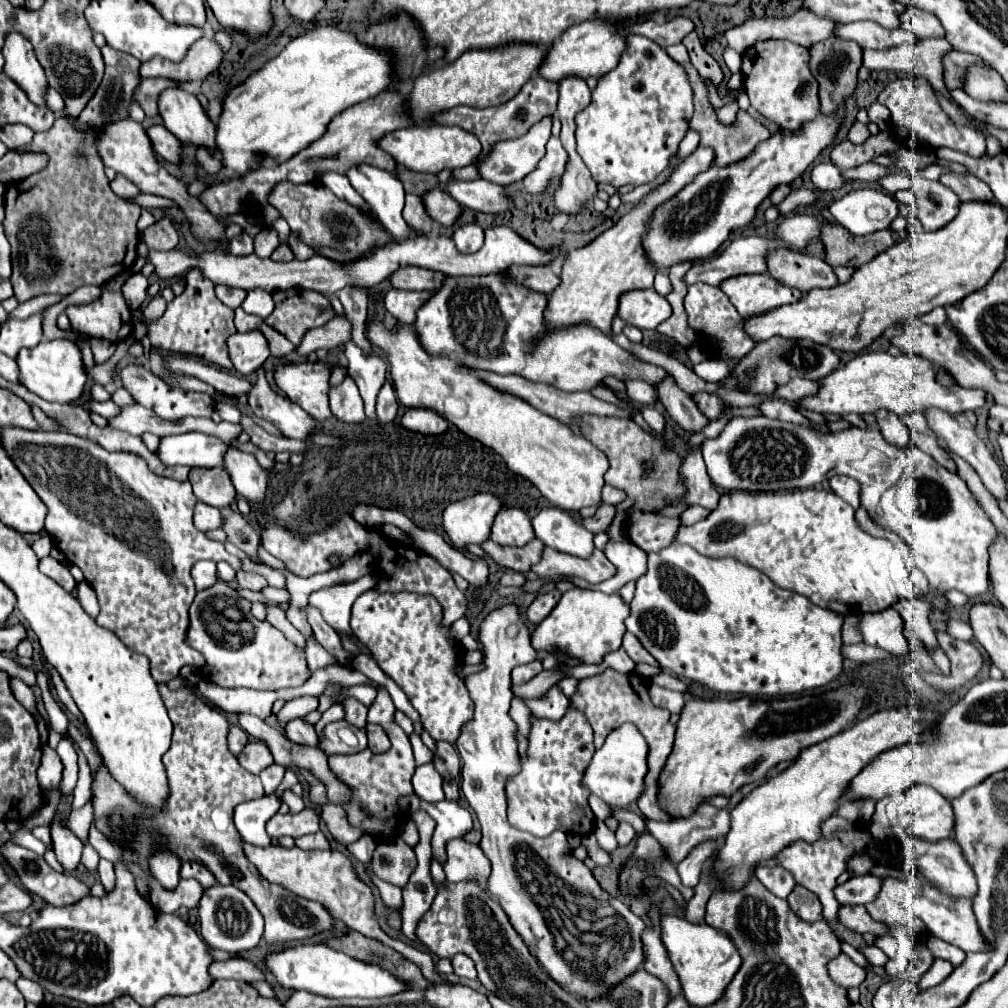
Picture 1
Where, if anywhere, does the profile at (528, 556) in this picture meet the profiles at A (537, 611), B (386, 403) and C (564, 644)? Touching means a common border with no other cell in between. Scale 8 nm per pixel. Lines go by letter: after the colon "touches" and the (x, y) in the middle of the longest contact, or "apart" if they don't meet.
A: apart
B: apart
C: apart

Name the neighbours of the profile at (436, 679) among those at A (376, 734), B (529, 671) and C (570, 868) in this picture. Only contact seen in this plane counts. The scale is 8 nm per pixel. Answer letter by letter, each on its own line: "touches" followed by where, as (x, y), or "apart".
A: apart
B: apart
C: touches (472, 711)

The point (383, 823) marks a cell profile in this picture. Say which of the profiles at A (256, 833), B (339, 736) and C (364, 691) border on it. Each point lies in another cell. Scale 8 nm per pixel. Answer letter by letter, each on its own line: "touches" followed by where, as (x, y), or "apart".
A: apart
B: touches (348, 754)
C: touches (374, 697)

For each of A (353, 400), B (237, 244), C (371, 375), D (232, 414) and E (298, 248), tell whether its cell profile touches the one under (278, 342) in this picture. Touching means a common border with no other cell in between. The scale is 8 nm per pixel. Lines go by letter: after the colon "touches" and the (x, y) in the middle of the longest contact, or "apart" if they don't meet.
A: apart
B: apart
C: apart
D: apart
E: apart

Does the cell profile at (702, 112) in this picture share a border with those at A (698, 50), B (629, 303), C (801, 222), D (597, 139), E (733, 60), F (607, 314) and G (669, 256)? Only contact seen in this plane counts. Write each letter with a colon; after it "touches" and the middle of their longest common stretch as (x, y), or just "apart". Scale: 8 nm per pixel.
A: touches (697, 71)
B: apart
C: apart
D: touches (692, 94)
E: apart
F: touches (712, 152)
G: touches (743, 158)

